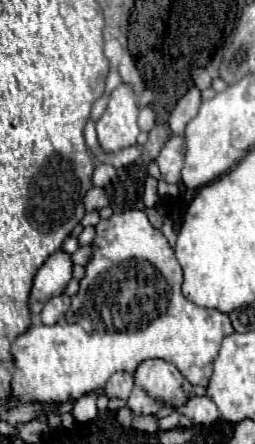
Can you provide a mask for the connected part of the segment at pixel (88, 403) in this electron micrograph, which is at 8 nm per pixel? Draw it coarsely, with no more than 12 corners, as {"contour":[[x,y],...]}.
{"contour":[[82,395],[72,409],[78,423],[98,417],[96,397]]}

